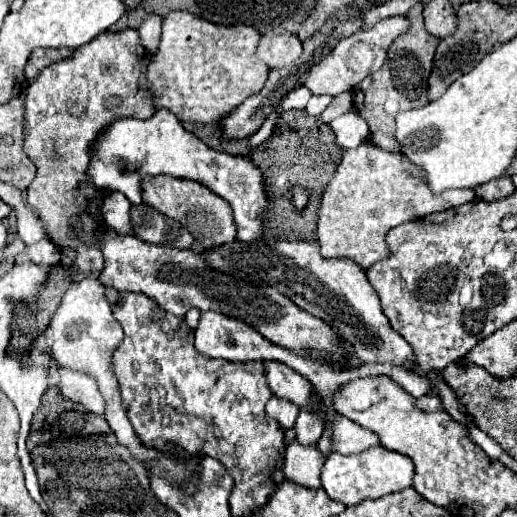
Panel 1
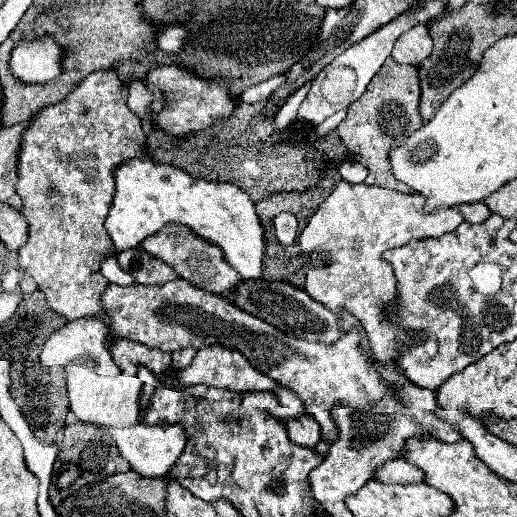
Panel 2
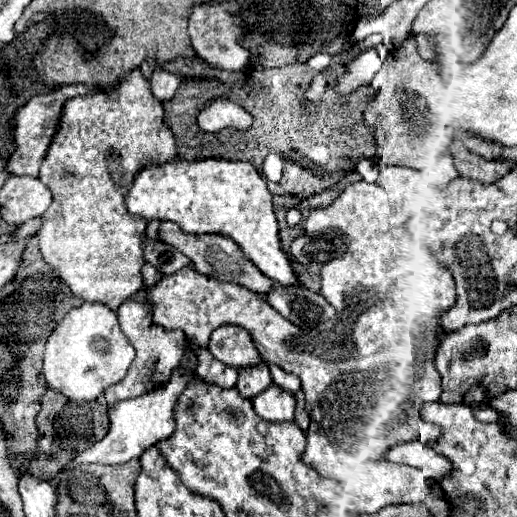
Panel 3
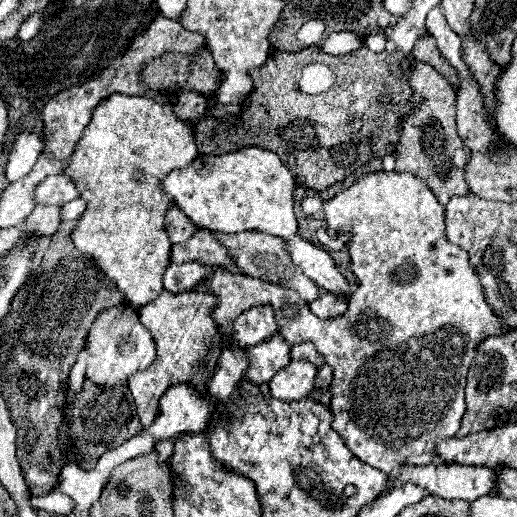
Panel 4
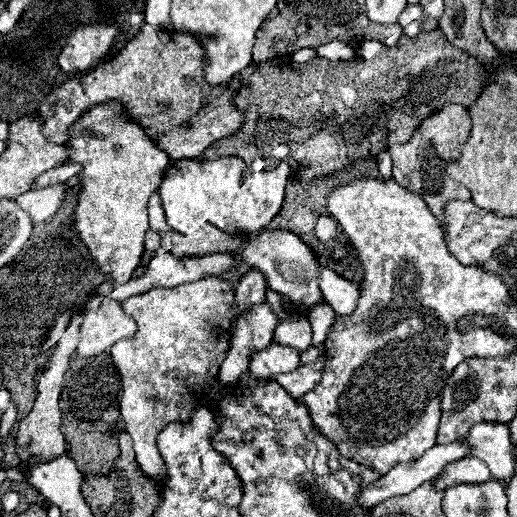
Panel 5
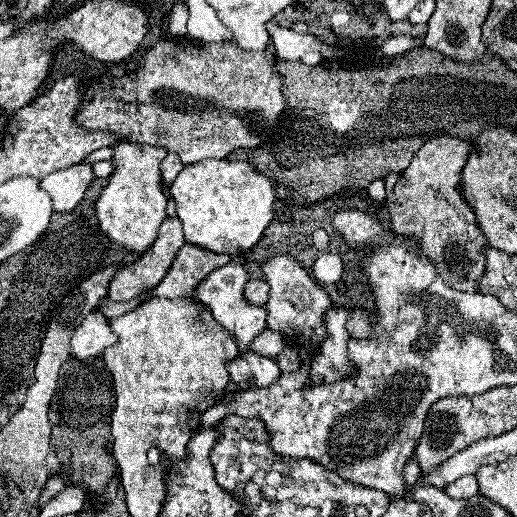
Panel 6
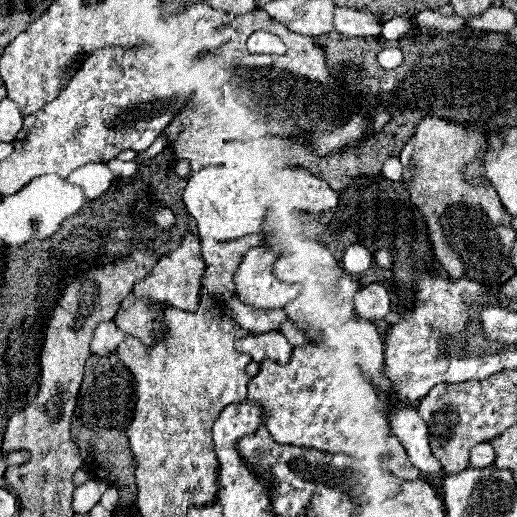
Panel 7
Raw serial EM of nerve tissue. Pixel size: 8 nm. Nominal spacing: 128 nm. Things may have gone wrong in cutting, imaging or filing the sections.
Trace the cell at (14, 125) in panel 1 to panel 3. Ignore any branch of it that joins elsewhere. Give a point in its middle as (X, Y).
(34, 126)

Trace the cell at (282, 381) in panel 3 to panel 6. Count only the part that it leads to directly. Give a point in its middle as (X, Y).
(270, 345)

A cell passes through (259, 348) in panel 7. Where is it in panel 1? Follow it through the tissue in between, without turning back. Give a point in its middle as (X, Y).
(285, 414)

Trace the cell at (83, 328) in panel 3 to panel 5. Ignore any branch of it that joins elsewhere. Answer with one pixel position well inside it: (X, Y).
(104, 326)

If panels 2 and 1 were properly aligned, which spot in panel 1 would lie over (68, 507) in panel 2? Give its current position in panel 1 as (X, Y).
(44, 464)

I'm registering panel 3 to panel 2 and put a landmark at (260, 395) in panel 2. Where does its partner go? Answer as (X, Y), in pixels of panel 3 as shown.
(265, 382)

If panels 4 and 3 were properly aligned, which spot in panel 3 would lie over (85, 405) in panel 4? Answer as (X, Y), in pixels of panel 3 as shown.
(57, 410)

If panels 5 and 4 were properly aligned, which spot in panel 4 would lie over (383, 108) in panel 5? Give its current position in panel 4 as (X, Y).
(387, 115)

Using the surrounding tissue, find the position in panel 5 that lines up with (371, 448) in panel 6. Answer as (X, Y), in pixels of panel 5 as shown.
(384, 430)

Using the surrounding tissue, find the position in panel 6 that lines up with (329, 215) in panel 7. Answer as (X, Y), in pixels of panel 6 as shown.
(317, 243)

